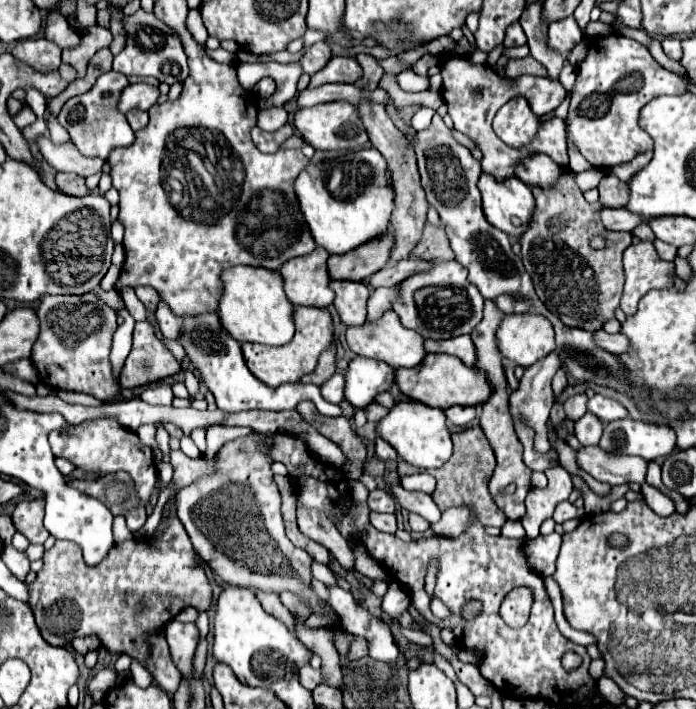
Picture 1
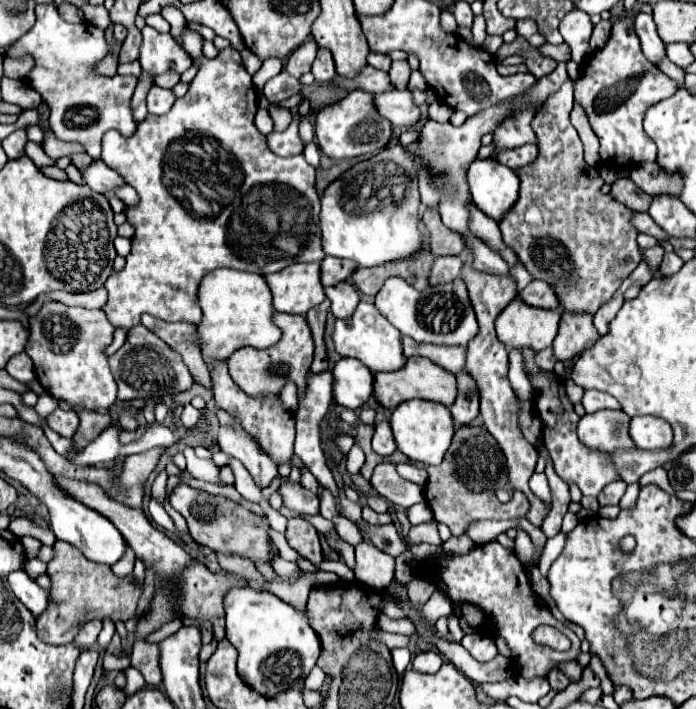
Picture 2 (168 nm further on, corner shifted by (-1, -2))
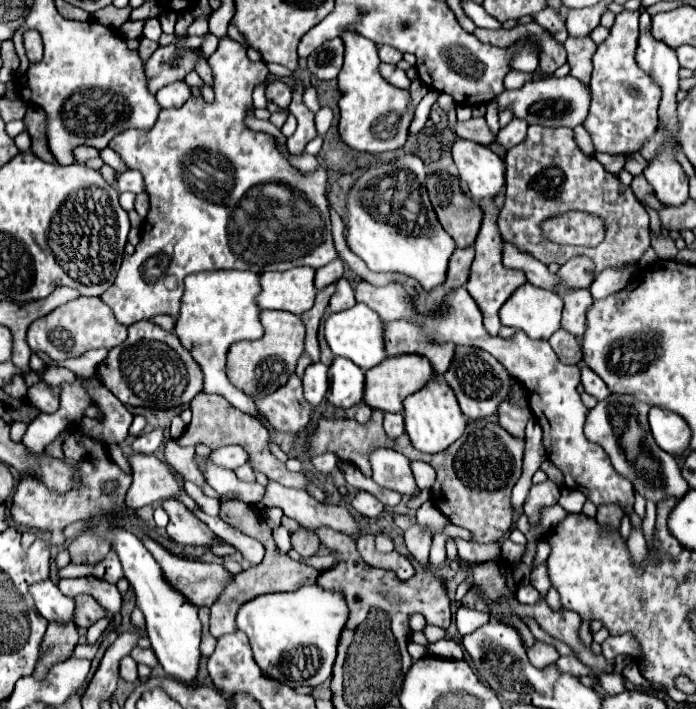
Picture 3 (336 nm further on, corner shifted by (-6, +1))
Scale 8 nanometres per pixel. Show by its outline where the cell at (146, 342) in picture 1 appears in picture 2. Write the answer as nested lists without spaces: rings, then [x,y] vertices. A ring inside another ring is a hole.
[[[135,325],[133,329],[129,329],[125,345],[115,355],[109,357],[109,365],[119,385],[117,399],[121,401],[161,399],[165,395],[187,391],[193,385],[193,377],[187,365],[181,361],[181,355],[143,325]]]

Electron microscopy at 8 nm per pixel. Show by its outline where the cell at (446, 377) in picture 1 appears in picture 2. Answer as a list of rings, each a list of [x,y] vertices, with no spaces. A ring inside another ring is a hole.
[[[411,357],[407,359],[403,369],[393,373],[375,373],[375,397],[387,409],[395,409],[399,403],[409,399],[427,399],[451,407],[455,403],[455,395],[457,395],[455,375],[425,357]]]

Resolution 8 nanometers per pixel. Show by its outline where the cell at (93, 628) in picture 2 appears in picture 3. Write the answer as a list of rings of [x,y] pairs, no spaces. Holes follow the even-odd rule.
[[[80,594],[80,596],[74,598],[74,604],[76,604],[76,608],[74,608],[74,622],[76,622],[76,626],[88,628],[88,626],[92,626],[96,620],[104,618],[102,606],[100,606],[92,596]]]

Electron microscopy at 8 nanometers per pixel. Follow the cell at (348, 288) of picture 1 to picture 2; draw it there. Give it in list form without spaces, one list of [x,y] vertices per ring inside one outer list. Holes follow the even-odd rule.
[[[343,281],[339,285],[333,287],[325,287],[325,295],[331,301],[331,313],[337,319],[349,319],[355,311],[355,307],[359,305],[359,291],[355,285]]]

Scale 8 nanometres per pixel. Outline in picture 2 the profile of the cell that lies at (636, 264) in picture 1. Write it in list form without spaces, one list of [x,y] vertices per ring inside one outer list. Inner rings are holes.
[[[655,245],[655,247],[649,247],[649,249],[639,249],[641,251],[641,257],[643,261],[649,265],[651,273],[655,279],[661,279],[661,271],[659,271],[659,265],[661,265],[661,259],[663,259],[663,247]]]

